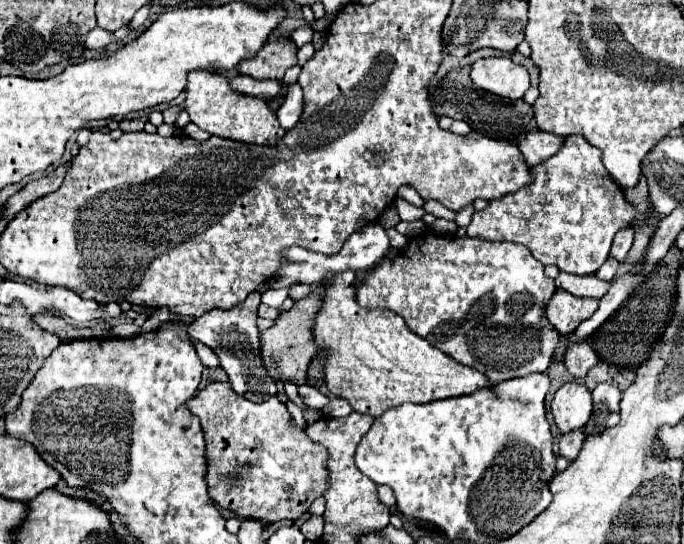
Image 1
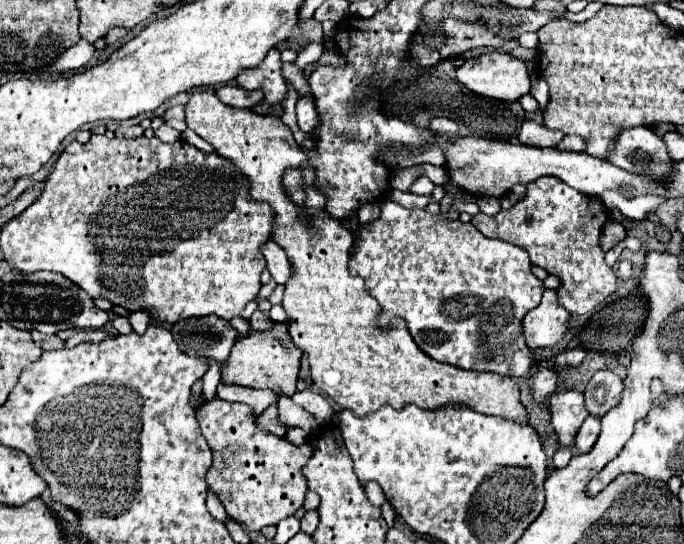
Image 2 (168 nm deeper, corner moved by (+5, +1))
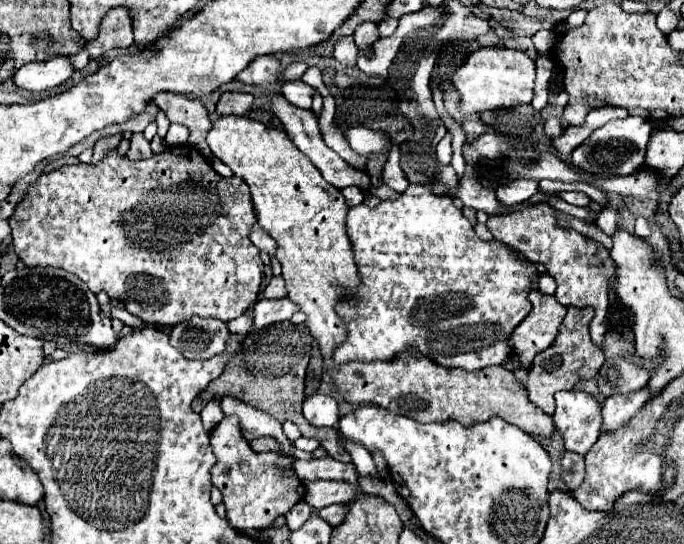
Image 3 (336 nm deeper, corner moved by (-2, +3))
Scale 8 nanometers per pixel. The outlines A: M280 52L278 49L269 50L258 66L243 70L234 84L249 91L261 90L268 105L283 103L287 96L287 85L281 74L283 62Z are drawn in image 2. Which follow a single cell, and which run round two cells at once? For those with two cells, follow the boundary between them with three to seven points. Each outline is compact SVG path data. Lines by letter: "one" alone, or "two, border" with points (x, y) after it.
A: one

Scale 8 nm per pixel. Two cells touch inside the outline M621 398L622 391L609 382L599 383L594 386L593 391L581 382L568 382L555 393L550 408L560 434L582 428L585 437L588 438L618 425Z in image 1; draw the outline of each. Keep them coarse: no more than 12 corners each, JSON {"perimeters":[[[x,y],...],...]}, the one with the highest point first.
{"perimeters":[[[564,383],[551,401],[560,434],[592,415],[592,391]],[[609,382],[592,391],[586,438],[617,426],[622,391]]]}

